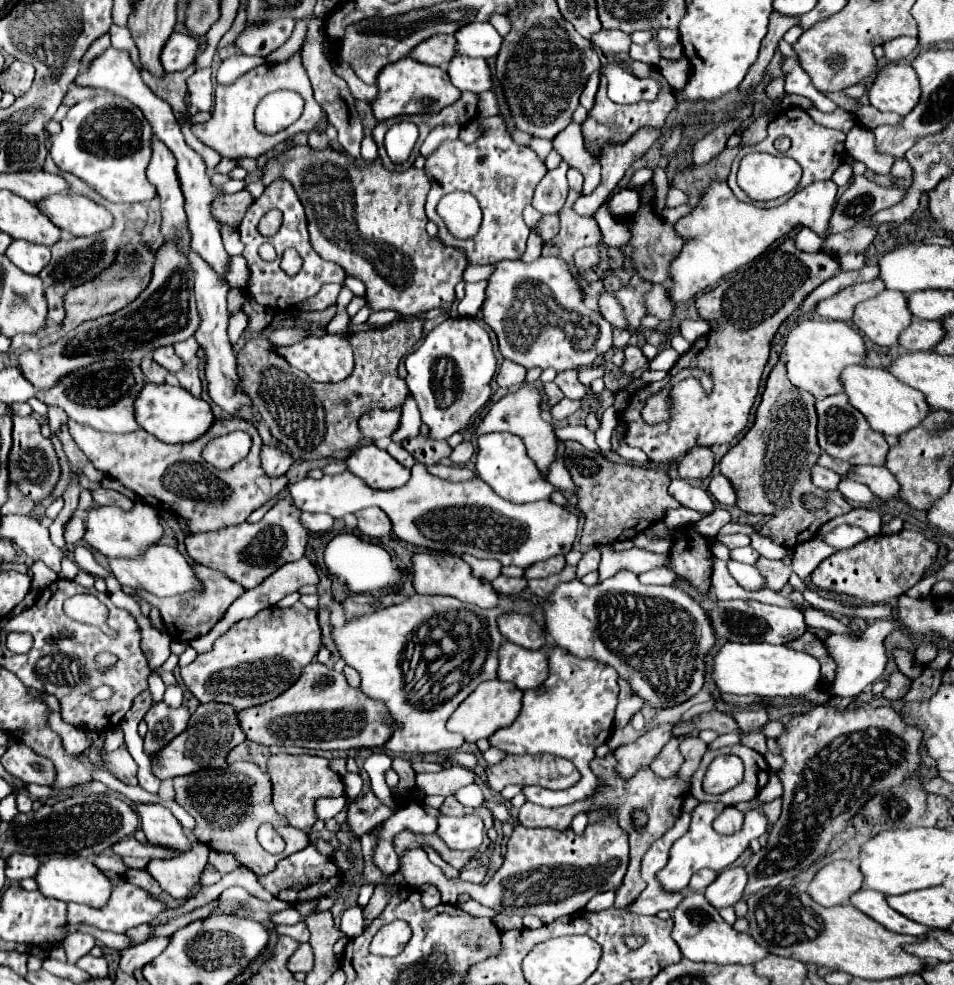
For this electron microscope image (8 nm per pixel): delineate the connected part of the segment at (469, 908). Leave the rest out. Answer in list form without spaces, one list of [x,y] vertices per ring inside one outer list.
[[[475,900],[463,902],[463,904],[461,904],[461,908],[463,908],[465,912],[469,912],[471,916],[489,916],[489,918],[497,916],[497,912],[495,912],[495,910],[487,908],[487,906],[481,906],[481,904],[479,904],[479,902],[475,902]]]

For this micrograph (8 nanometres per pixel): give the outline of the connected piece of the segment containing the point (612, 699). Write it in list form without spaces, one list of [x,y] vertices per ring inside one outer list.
[[[547,644],[549,656],[549,680],[535,690],[525,692],[523,708],[519,718],[509,726],[501,728],[501,732],[489,738],[491,746],[497,746],[509,754],[555,754],[575,762],[581,766],[581,782],[565,790],[549,790],[541,786],[525,786],[525,794],[529,802],[537,802],[541,806],[567,806],[577,800],[583,800],[595,792],[599,780],[589,768],[589,762],[595,756],[595,748],[607,742],[607,736],[613,726],[615,706],[617,706],[617,672],[607,664],[595,660],[581,660],[559,646]]]

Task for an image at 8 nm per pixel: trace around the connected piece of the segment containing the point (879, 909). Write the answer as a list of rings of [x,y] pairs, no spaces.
[[[859,890],[857,894],[851,896],[851,904],[857,906],[859,910],[863,910],[873,920],[877,920],[879,924],[883,924],[887,930],[893,930],[899,934],[911,934],[911,936],[923,936],[923,934],[933,932],[931,926],[913,922],[913,920],[905,918],[903,914],[895,912],[887,904],[885,894],[877,892],[877,890]]]

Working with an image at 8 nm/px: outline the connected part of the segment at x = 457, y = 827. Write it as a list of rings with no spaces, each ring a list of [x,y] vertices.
[[[423,806],[431,816],[437,816],[439,828],[437,834],[449,844],[449,848],[457,850],[475,850],[483,842],[483,824],[477,820],[477,816],[461,816],[461,818],[449,818],[441,816],[437,808]]]

